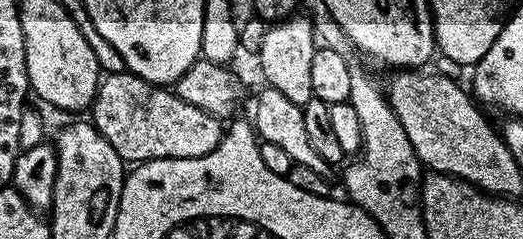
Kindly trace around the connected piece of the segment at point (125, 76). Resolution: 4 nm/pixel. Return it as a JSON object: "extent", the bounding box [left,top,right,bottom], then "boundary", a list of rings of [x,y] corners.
{"extent":[88,71,224,163],"boundary":[[[129,71],[108,73],[99,80],[88,117],[126,163],[203,157],[222,142],[224,132],[219,118],[192,107],[192,103],[184,103],[169,88],[150,85]]]}

